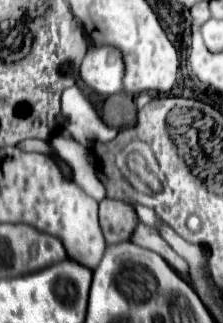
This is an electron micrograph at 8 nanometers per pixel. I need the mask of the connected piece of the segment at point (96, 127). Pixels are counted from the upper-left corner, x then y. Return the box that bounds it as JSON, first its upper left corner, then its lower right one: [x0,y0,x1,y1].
[61,84,117,144]

